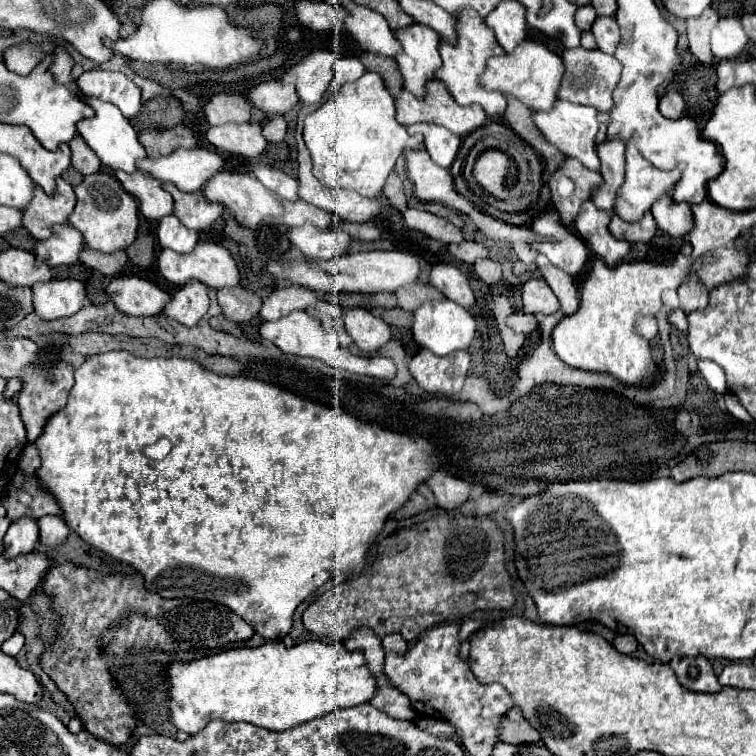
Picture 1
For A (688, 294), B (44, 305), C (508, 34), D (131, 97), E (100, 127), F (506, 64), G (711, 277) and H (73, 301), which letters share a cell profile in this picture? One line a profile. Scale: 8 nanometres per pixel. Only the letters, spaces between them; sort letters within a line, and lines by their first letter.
A
B H
C
D
E
F
G

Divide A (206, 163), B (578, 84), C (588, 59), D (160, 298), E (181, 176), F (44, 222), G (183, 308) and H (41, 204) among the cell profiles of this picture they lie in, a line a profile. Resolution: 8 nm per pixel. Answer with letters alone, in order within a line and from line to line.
A E
B C
D
F H
G

